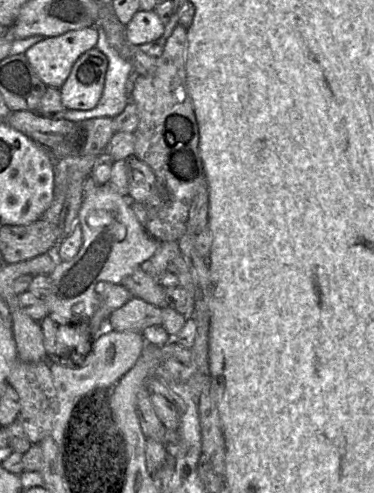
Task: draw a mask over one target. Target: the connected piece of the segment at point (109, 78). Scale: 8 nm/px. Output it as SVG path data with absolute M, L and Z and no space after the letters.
M97 28L98 42L95 46L107 58L108 66L102 96L91 110L67 110L63 118L70 122L80 122L99 117L115 118L127 106L133 90L132 64L121 58L110 46L103 28Z

